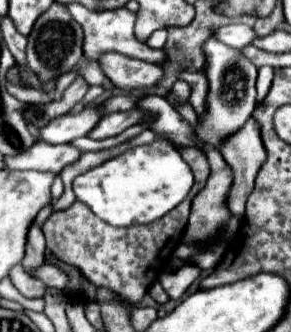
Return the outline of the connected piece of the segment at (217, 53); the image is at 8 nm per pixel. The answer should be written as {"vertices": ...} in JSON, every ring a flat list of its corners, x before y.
{"vertices":[[209,37,203,43,205,59,207,59,207,79,209,79,209,99,207,99,207,111,205,111,205,121,197,127,197,135,209,143,211,147,219,149,219,143,229,137,249,115,253,113,257,101,255,101,255,79,257,79,257,67,241,59,241,51,233,47,225,47,223,43,217,43,217,39]]}

